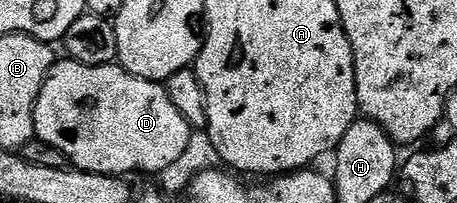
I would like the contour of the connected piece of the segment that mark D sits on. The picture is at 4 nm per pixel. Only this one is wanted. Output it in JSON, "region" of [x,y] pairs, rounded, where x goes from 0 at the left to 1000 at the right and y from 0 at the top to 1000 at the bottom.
{"region":[[[149,286],[127,291],[94,404],[94,443],[77,502],[72,576],[77,581],[79,685],[136,749],[151,783],[153,813],[179,847],[225,847],[232,867],[263,867],[267,877],[280,872],[284,862],[280,847],[361,847],[376,808],[392,803],[414,729],[414,665],[418,665],[414,606],[409,581],[400,581],[400,562],[392,562],[392,542],[383,542],[383,517],[374,502],[359,409],[304,384],[295,365],[287,365],[276,335],[267,335],[256,305],[225,325],[190,325]]]}

